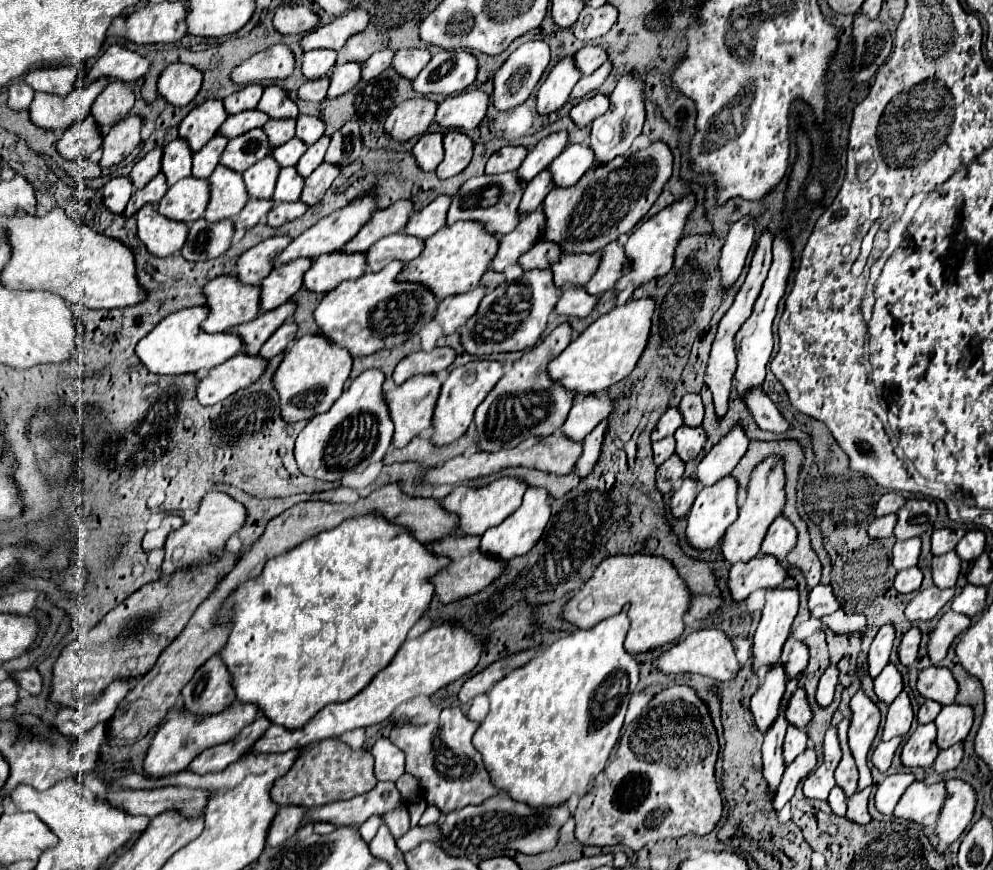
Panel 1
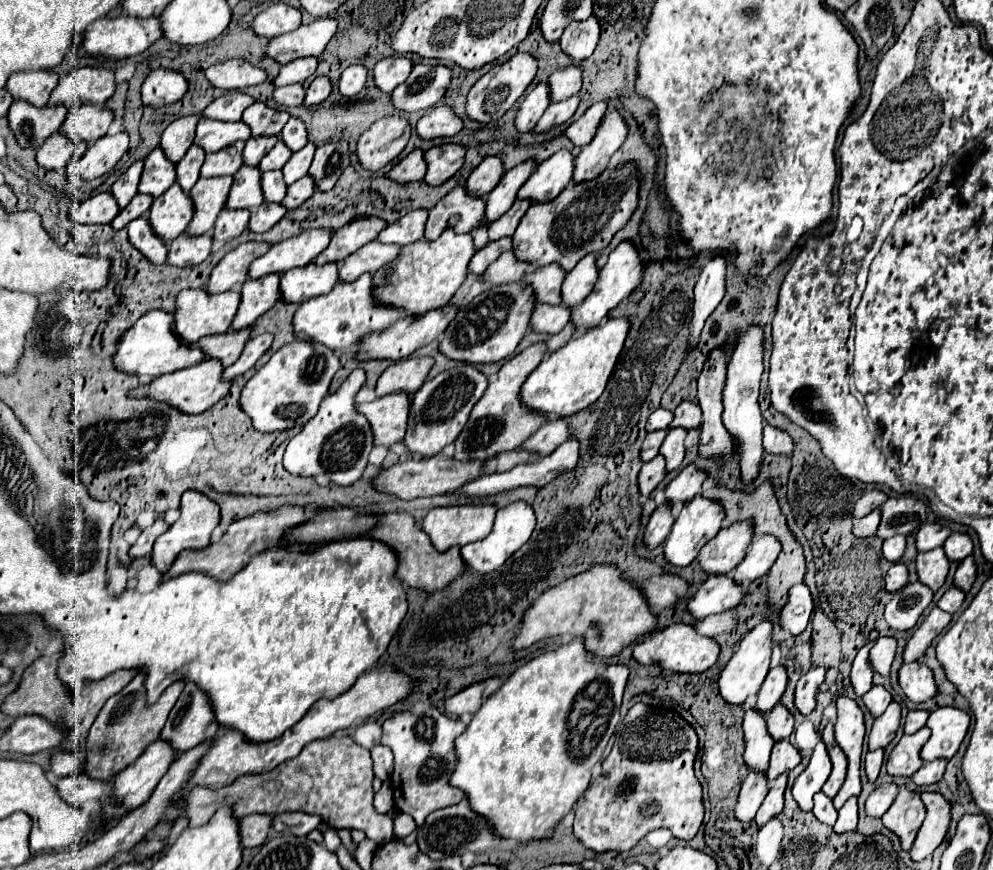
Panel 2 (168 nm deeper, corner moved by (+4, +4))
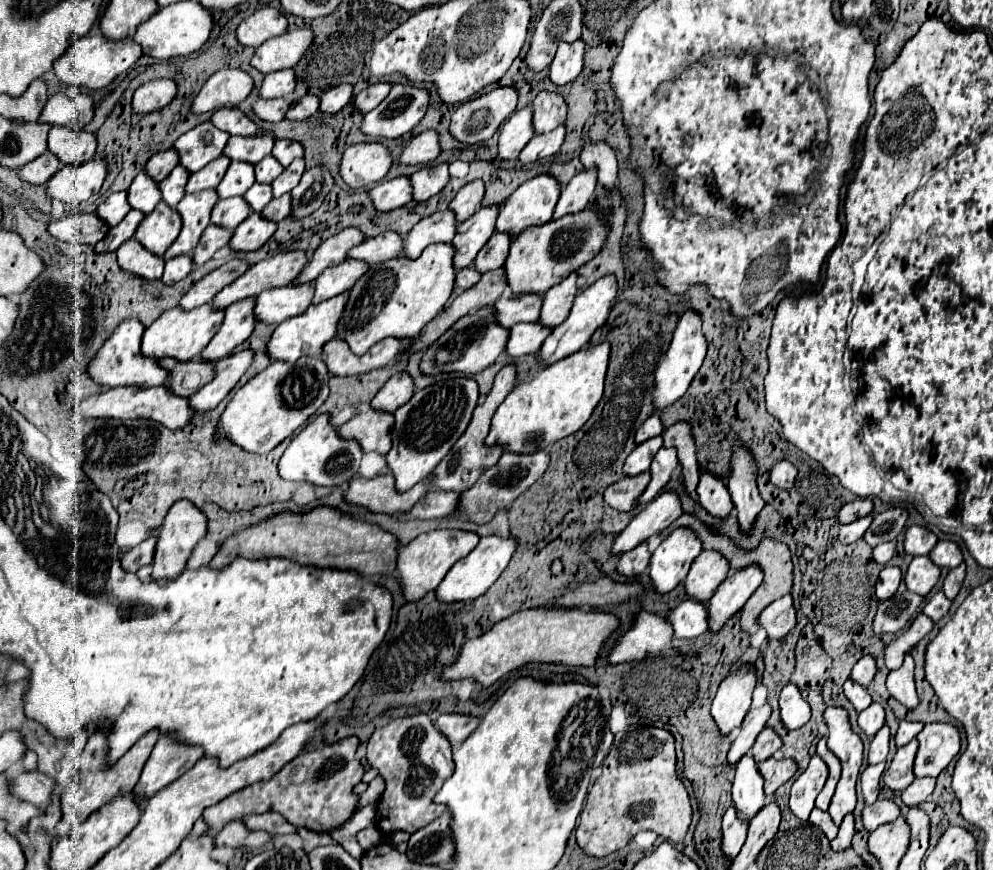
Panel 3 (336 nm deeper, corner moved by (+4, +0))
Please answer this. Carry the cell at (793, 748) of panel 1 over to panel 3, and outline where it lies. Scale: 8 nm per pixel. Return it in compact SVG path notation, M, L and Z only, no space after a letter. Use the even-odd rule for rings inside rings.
M769 758L759 764L759 772L765 780L765 796L771 798L775 794L775 790L797 772L797 764L787 758L781 758L781 760Z

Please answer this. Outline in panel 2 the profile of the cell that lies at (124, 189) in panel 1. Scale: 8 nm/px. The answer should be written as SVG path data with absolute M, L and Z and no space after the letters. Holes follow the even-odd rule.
M101 192L89 200L85 200L79 206L79 212L73 216L79 224L109 224L121 208L117 208L117 202L113 200L111 192Z

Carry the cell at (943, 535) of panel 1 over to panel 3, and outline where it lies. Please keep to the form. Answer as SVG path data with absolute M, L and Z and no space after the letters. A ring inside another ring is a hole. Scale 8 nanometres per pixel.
M909 526L907 532L905 532L903 548L911 556L929 554L935 544L937 544L937 536L933 532L929 532L927 528L923 528L923 526Z

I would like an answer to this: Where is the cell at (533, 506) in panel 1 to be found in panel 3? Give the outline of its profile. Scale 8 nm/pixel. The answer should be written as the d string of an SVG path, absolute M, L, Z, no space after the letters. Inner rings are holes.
M499 536L481 538L479 544L463 560L459 560L447 572L443 582L437 586L437 590L435 590L437 600L441 600L443 604L451 604L451 602L467 602L467 600L475 600L475 598L483 596L491 588L491 584L501 576L501 572L509 564L513 552L515 552L513 538L499 538Z

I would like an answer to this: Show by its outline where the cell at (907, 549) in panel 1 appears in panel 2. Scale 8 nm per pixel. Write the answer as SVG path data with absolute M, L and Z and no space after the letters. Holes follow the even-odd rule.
M893 536L883 542L883 556L889 562L899 562L905 554L905 536Z

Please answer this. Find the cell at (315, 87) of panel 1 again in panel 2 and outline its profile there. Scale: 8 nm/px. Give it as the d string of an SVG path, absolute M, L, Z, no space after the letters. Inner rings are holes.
M287 84L287 86L281 86L273 92L273 98L279 102L279 104L287 104L287 106L299 106L303 100L305 100L305 86L303 84Z

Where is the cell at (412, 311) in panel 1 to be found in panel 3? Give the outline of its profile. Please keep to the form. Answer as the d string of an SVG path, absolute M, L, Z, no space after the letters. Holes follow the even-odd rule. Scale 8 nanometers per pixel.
M347 292L335 298L329 298L317 306L309 306L305 314L299 314L297 318L285 320L281 322L275 332L271 334L269 342L267 342L267 356L275 362L275 360L285 360L285 362L295 362L301 356L321 356L323 354L323 344L327 340L331 340L337 332L337 322L343 314L347 302Z

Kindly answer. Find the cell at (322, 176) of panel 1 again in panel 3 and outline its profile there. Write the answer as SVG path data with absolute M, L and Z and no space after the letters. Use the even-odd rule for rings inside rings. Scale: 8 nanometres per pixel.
M285 194L283 198L275 198L271 204L267 204L267 208L261 212L261 216L265 216L267 220L273 222L281 222L289 216L291 212L291 202L289 202L289 194Z

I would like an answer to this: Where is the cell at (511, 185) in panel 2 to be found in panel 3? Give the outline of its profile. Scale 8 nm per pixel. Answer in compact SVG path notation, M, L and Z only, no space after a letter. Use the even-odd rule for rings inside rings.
M499 206L479 208L469 220L457 226L455 238L449 242L455 248L455 256L453 256L455 270L461 270L473 264L477 252L487 244L487 240L495 232L497 212L499 212Z

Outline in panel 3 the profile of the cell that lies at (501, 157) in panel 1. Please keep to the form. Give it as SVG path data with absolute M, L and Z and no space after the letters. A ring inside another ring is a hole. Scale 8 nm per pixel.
M475 180L475 182L469 182L465 184L457 194L455 198L451 200L449 204L449 210L455 214L455 222L461 224L465 222L467 218L471 218L475 214L475 210L479 208L479 202L483 198L483 182L481 180Z

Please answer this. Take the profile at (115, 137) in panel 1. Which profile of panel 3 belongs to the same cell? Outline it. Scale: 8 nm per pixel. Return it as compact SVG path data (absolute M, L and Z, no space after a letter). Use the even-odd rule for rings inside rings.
M90 160L83 166L63 166L49 182L47 196L65 204L89 200L103 184L107 164L103 160Z

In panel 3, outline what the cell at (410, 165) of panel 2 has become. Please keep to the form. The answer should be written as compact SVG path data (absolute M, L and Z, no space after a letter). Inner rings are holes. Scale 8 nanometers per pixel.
M407 176L377 184L369 190L369 198L377 212L389 212L411 202L411 182Z

